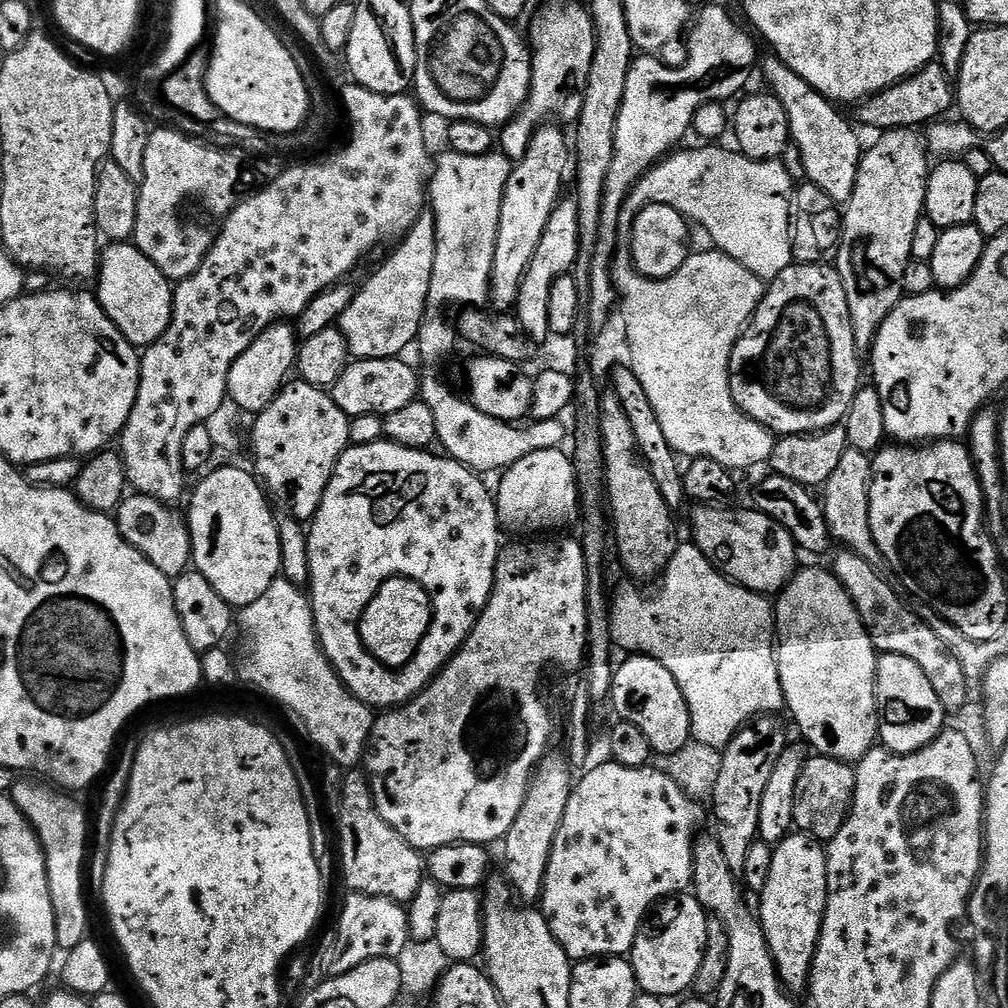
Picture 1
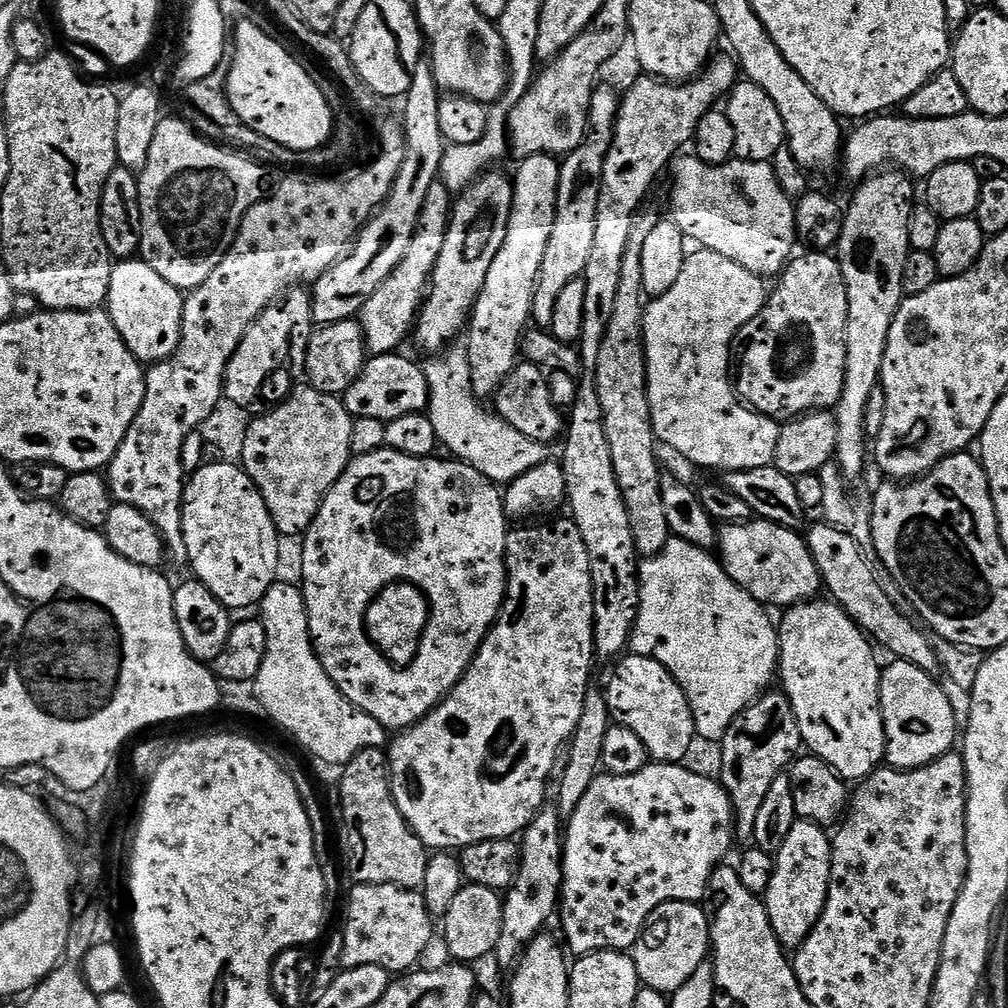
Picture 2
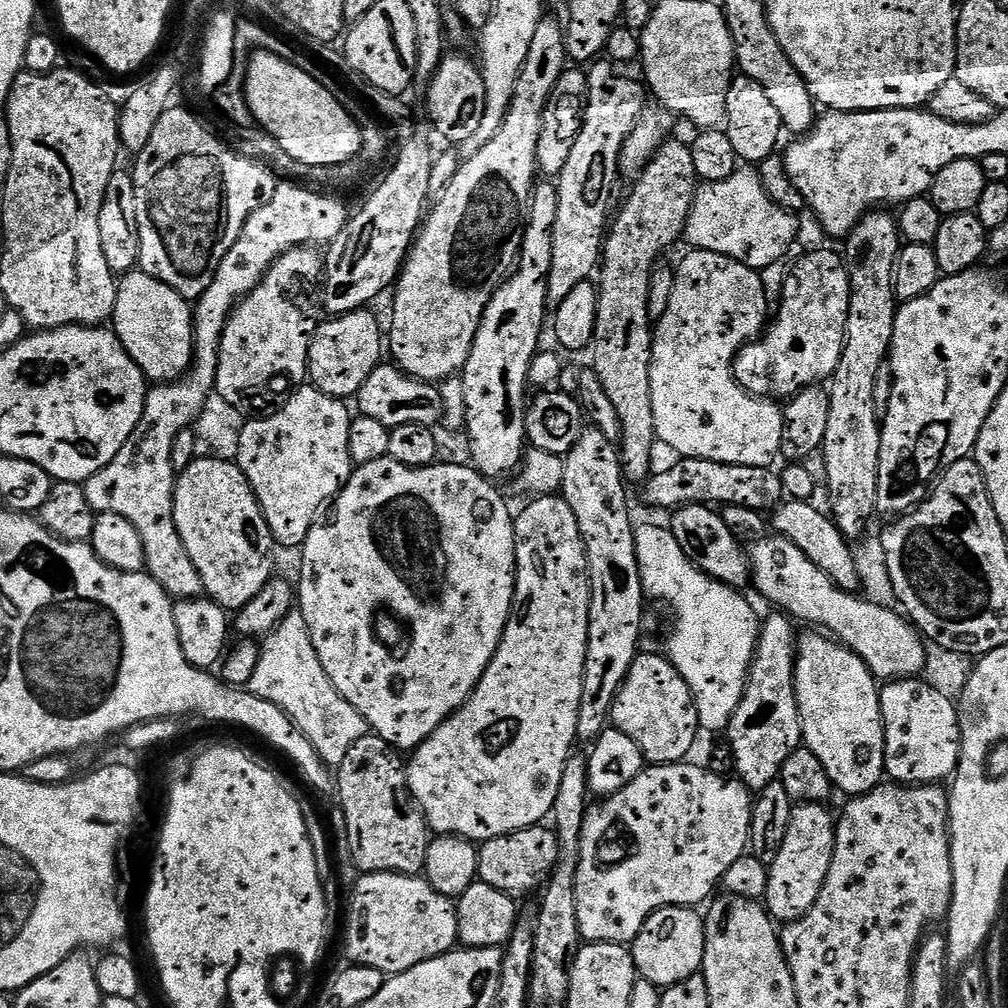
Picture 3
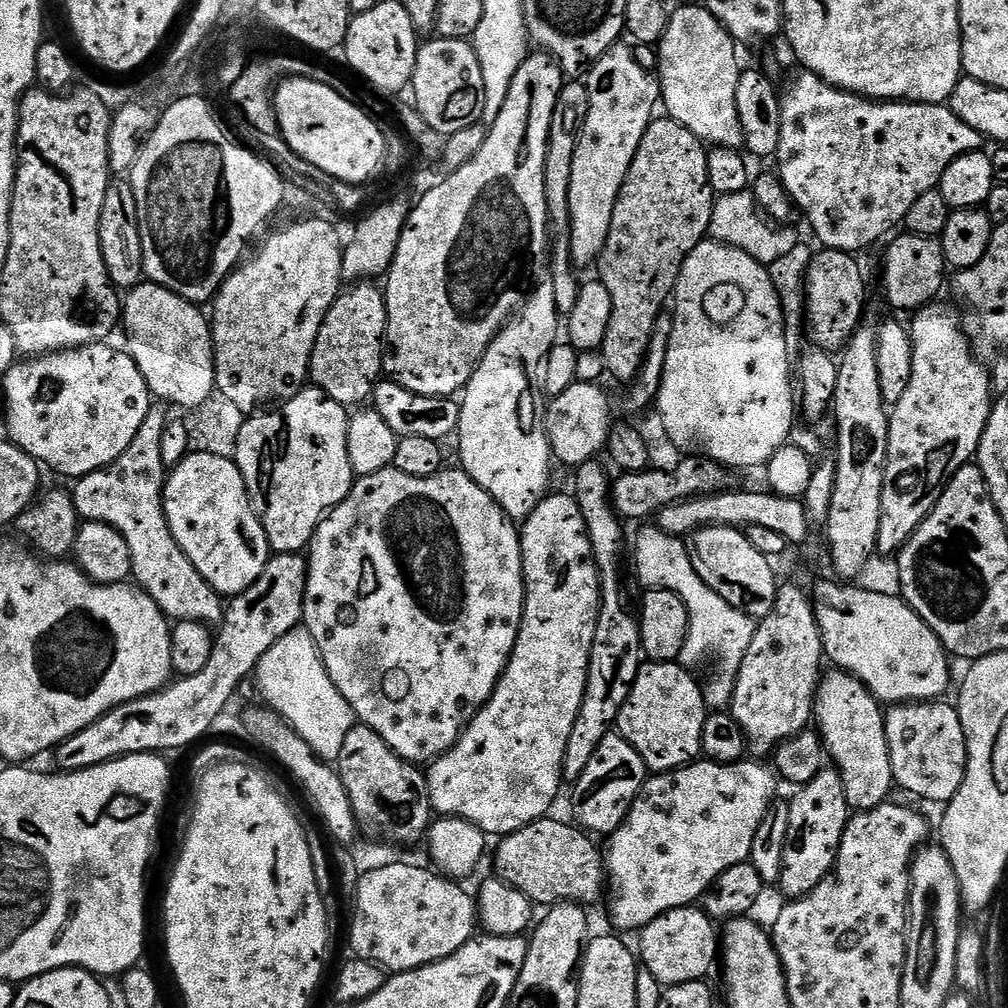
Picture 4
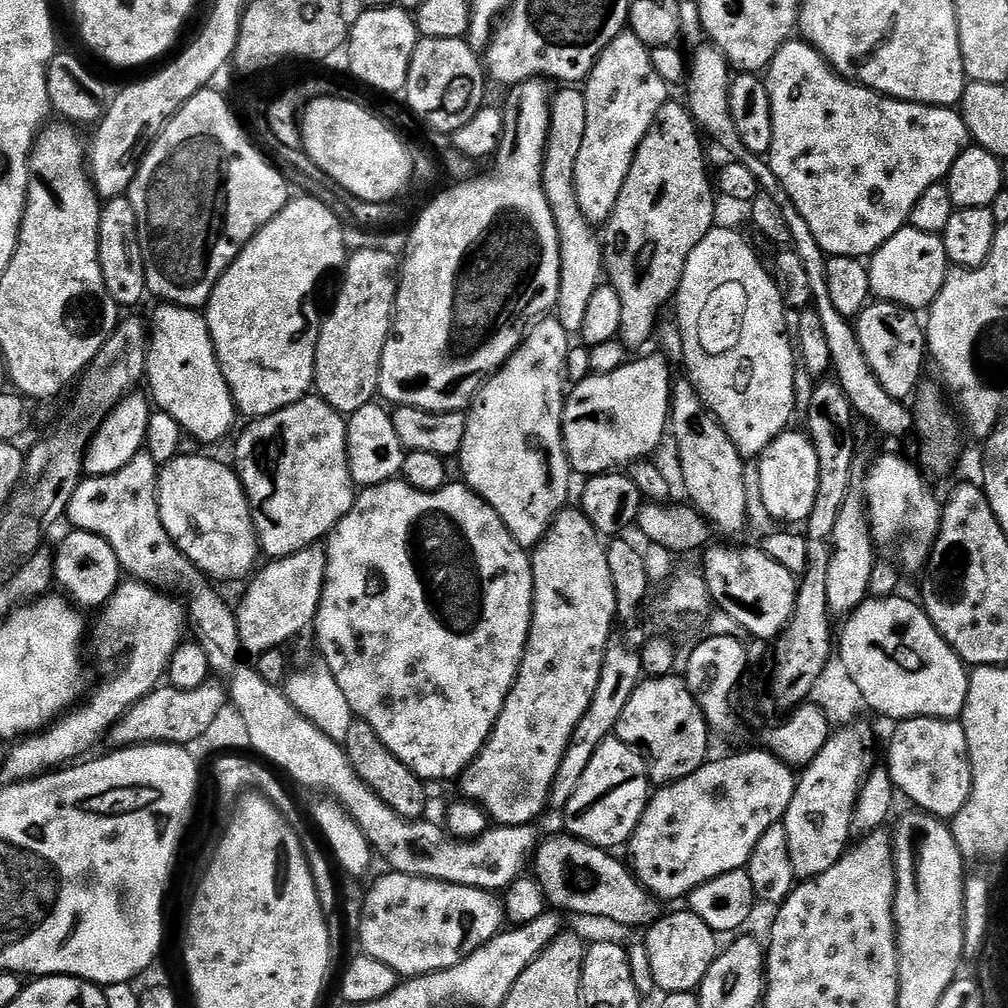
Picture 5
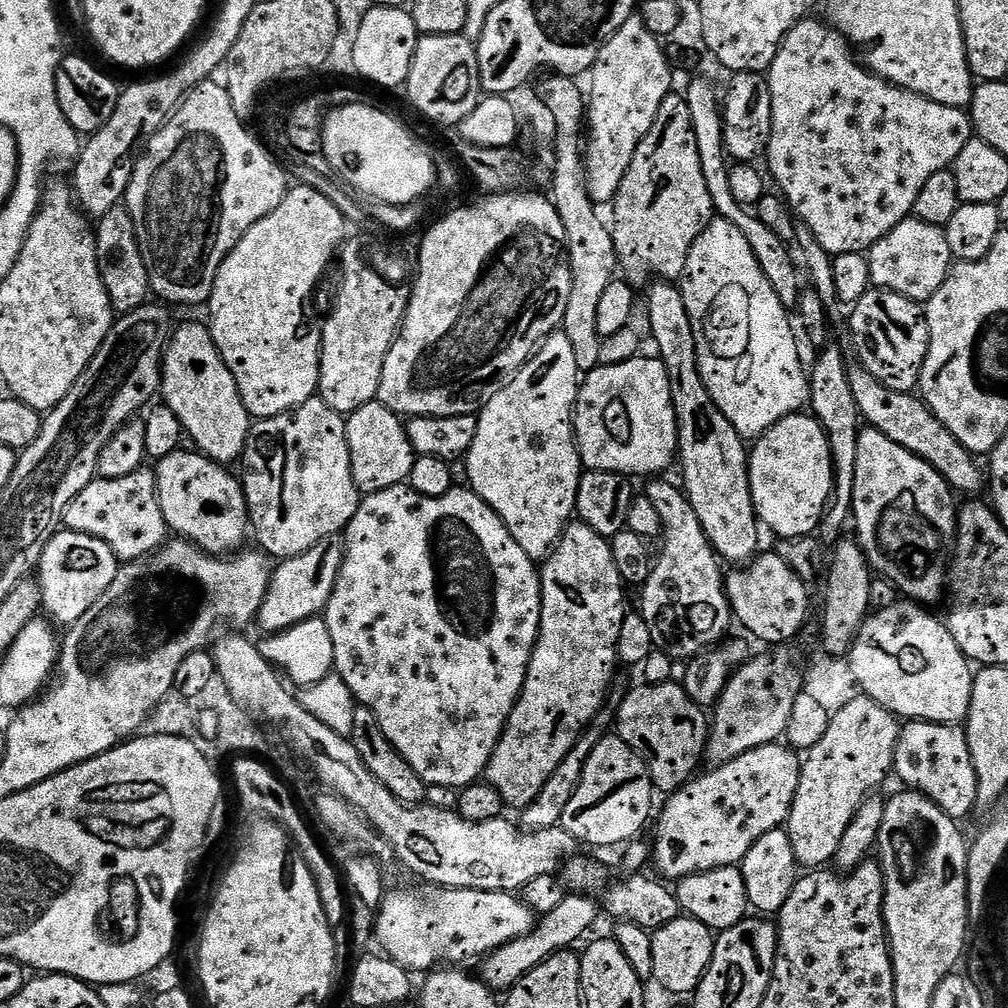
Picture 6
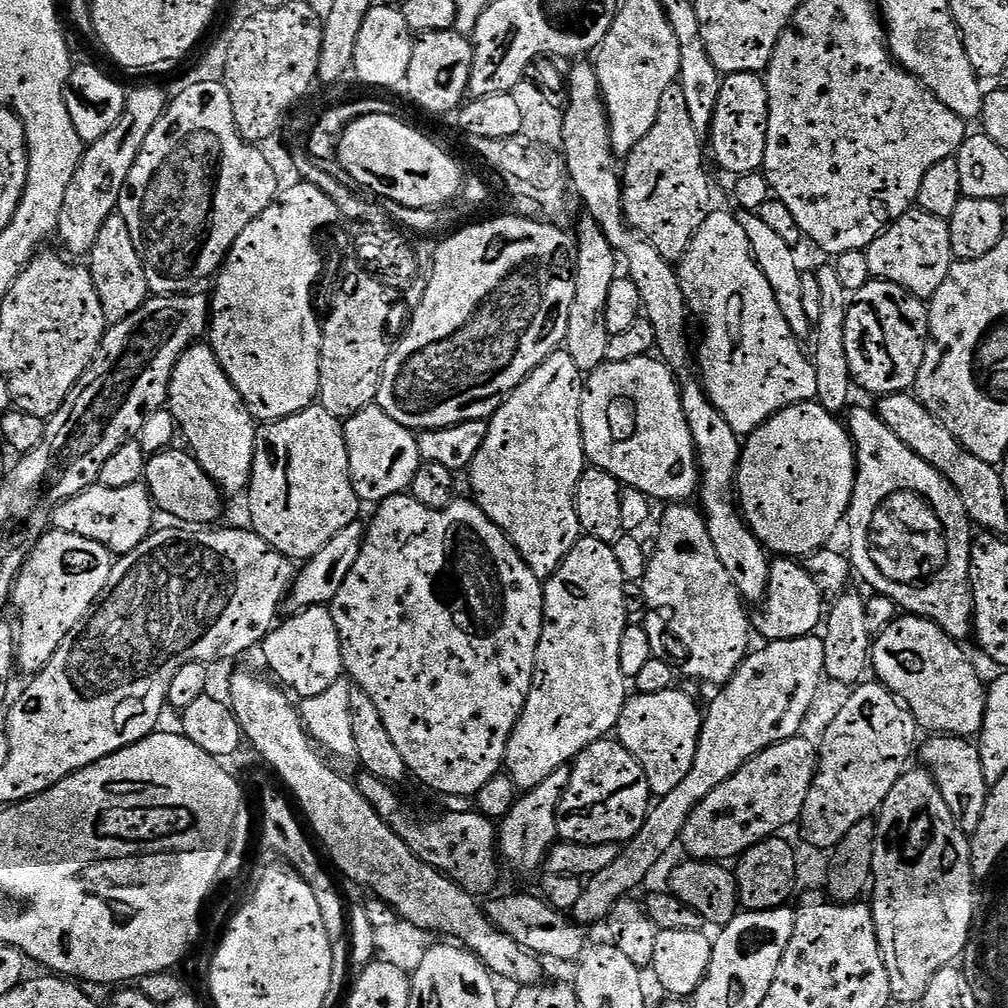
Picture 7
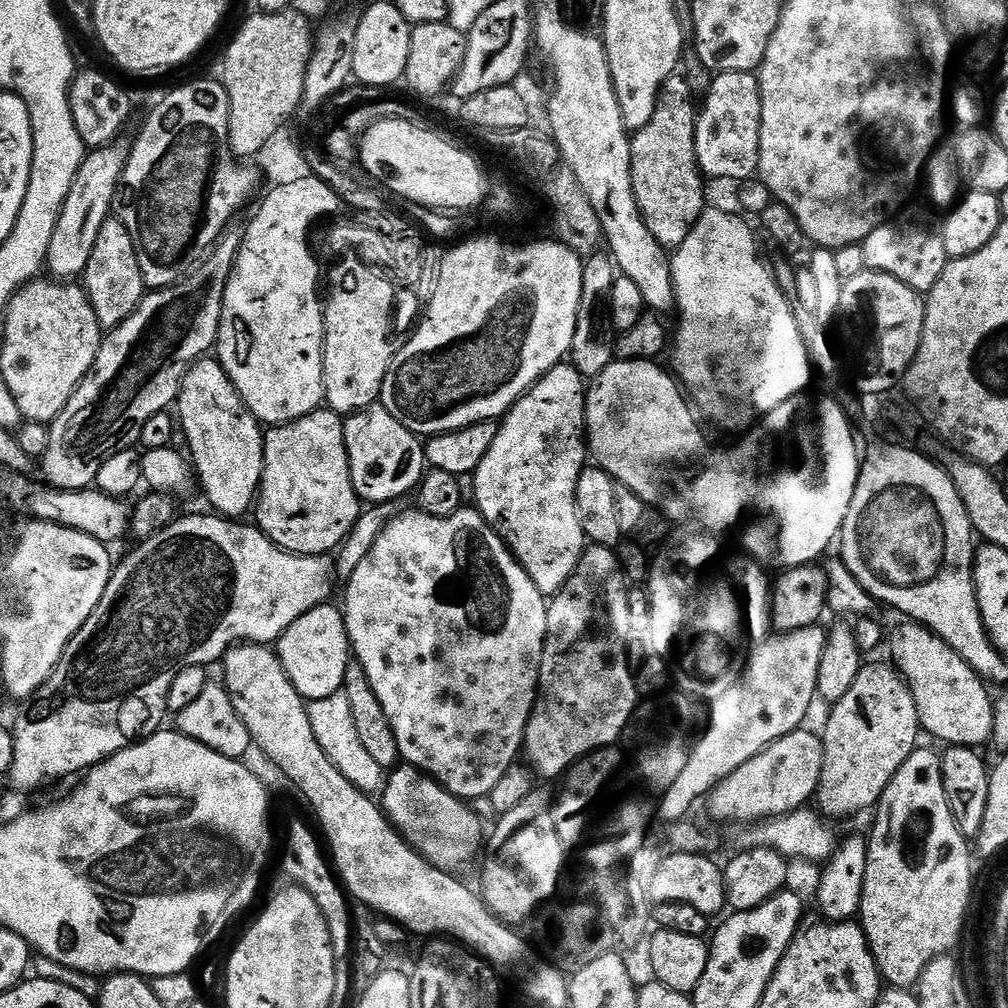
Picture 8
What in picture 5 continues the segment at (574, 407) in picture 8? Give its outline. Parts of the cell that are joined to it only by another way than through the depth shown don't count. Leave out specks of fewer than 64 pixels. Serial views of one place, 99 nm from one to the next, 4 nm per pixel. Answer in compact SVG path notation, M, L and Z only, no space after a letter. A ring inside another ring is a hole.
M541 318L529 327L516 353L497 372L480 385L467 409L465 437L459 450L463 483L483 498L496 511L498 518L525 550L539 544L552 519L569 503L568 487L574 473L564 448L564 401L566 369L570 351L570 333L555 318Z

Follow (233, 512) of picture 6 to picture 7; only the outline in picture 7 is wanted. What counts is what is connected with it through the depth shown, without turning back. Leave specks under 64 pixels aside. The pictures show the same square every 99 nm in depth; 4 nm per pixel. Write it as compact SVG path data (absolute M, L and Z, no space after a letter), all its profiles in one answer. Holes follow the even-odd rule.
M172 451L160 452L157 456L147 457L144 465L143 483L148 485L148 491L152 494L155 507L160 508L168 516L173 516L173 521L179 522L184 526L212 526L217 523L220 516L220 499L222 493L208 473L200 467L191 451L186 453L174 453Z

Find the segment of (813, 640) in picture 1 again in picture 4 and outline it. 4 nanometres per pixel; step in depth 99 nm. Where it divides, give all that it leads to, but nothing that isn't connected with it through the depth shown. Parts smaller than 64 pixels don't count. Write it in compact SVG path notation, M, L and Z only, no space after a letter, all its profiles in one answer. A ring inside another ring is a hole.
M825 671L816 689L814 728L820 733L827 759L842 778L846 802L853 813L869 812L894 792L890 750L884 729L885 709L870 689L849 672Z

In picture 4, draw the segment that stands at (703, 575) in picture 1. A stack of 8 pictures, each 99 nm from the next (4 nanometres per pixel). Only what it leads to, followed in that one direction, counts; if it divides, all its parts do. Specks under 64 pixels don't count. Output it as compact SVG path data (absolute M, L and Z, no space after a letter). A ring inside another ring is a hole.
M649 526L637 534L636 572L645 589L672 591L685 603L689 614L689 632L682 646L679 663L693 666L713 660L716 673L709 678L708 684L706 680L703 685L704 703L712 710L727 709L732 702L742 658L746 658L746 650L750 650L750 642L754 639L757 621L742 614L742 610L734 610L730 602L714 594L714 590L710 590L710 586L698 578L698 570L694 570L688 557L687 543L681 537L666 534L661 528Z

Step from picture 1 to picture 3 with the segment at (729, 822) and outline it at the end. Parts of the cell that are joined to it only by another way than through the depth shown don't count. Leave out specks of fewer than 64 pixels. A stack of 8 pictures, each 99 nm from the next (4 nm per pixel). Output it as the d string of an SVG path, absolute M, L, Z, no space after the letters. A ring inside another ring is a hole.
M787 614L775 615L763 617L744 697L738 702L738 710L734 710L726 729L726 744L732 749L735 775L753 794L779 781L786 758L802 746L804 739L796 701L797 625Z

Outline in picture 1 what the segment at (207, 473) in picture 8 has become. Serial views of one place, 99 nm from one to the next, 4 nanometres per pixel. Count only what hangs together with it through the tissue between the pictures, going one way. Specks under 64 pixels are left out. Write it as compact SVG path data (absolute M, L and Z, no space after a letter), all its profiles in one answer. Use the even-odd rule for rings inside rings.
M112 242L100 253L100 270L94 295L102 310L118 326L118 330L137 350L149 348L166 330L172 321L173 285L139 252L132 242Z

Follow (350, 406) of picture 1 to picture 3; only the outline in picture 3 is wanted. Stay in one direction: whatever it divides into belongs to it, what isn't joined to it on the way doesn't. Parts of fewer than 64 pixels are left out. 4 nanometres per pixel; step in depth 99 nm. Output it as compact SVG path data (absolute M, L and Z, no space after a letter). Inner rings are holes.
M382 362L372 371L370 378L362 382L362 390L354 397L359 415L374 418L374 422L382 422L382 426L407 426L410 422L418 422L427 428L439 425L444 419L443 400L439 387L427 380L418 380L415 376L396 367L395 363Z

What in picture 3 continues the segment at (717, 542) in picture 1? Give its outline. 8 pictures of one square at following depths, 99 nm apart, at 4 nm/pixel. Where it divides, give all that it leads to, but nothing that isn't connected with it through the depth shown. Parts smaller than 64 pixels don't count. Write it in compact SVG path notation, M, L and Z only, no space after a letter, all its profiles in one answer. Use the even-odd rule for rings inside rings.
M765 534L747 549L748 562L752 565L752 584L772 604L777 604L781 613L787 614L797 621L805 620L808 626L815 626L825 633L831 634L844 644L858 658L866 662L866 666L880 682L893 680L910 680L919 677L924 671L927 660L925 641L919 631L899 611L883 609L864 598L863 595L842 590L829 576L822 574L794 542L790 542L779 534Z

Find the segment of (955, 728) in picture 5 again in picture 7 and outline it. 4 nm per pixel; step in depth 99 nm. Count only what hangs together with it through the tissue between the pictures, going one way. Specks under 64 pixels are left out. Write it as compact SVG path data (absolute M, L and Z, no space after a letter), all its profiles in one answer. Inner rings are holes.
M936 734L928 739L932 740L919 745L918 756L924 759L921 760L923 767L927 768L936 779L936 788L942 794L956 823L964 833L971 834L976 831L978 822L982 822L982 814L990 791L990 781L985 778L982 770L980 749L971 739L963 736Z

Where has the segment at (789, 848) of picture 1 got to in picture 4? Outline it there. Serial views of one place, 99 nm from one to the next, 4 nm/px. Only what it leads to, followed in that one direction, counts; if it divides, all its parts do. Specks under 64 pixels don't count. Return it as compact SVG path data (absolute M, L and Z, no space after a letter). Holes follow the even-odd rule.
M825 766L797 792L800 793L788 804L786 846L782 854L782 874L778 881L778 888L785 892L788 900L800 900L810 894L810 890L814 890L814 886L818 886L818 882L830 874L838 858L842 834L850 819L846 790L835 767Z

